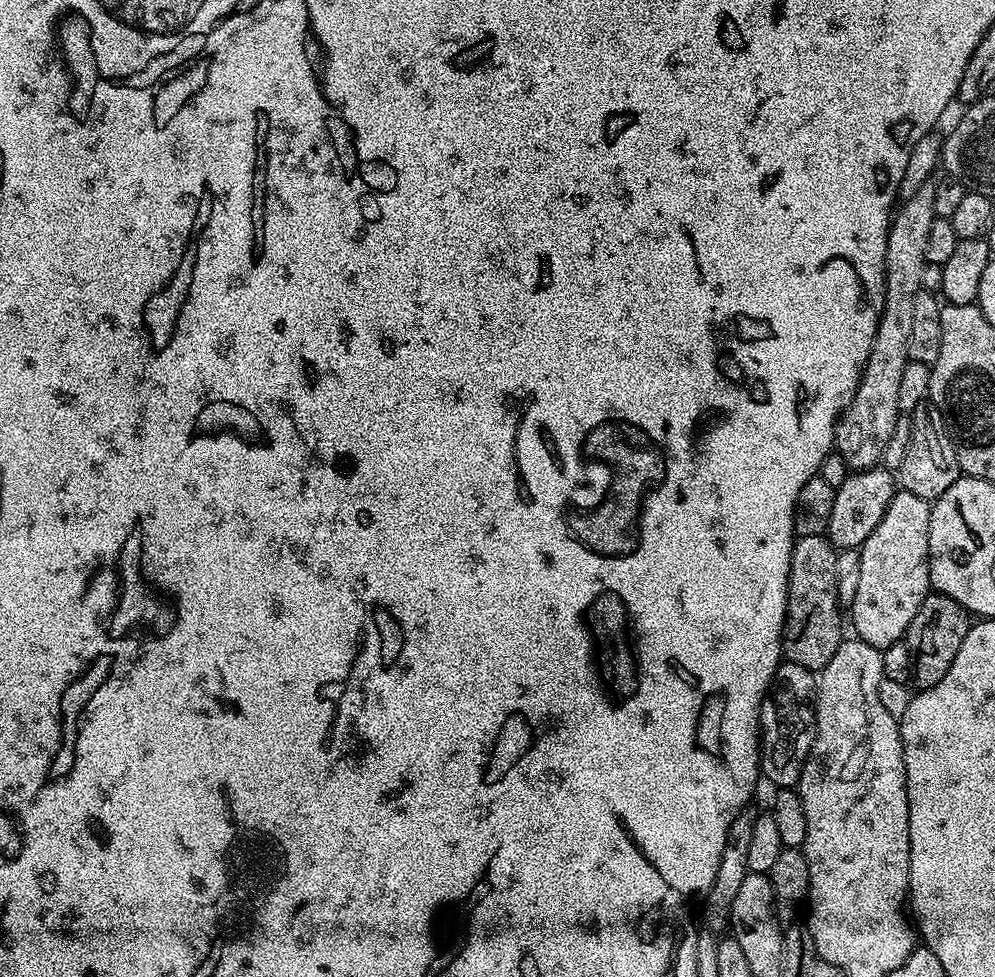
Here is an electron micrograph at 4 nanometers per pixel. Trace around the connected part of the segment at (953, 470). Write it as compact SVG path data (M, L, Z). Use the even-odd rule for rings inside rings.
M931 400L918 402L918 406L914 406L910 413L910 419L910 446L906 446L906 458L902 458L902 466L898 469L898 484L903 491L934 502L946 494L946 490L950 490L950 486L954 486L954 482L962 475L956 448L952 444L952 435L948 433L942 410L938 410L938 406L934 406Z

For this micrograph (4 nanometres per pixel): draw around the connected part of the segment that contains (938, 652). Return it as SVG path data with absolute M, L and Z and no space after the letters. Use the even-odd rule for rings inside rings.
M929 594L924 597L922 606L914 614L908 627L906 643L912 655L912 680L917 689L929 688L938 682L950 670L950 662L954 662L954 654L958 654L958 646L962 646L962 638L966 638L970 627L970 614L954 598Z

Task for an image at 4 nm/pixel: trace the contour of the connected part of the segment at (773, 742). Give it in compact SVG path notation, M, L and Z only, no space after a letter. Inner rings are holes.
M781 662L776 667L776 677L768 687L768 695L764 697L760 707L760 770L763 779L777 784L777 789L792 790L800 783L800 775L812 749L812 739L816 736L817 687L817 673L810 671L806 666Z

